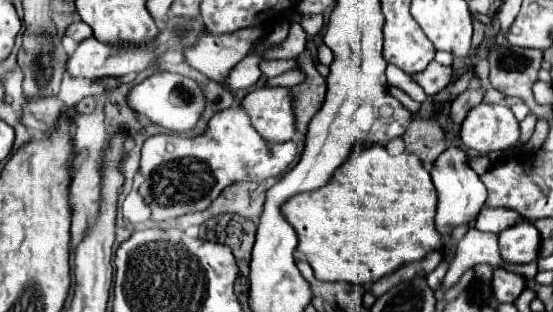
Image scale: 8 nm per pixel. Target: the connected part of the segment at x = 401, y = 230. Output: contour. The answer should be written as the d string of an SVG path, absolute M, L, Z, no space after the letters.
M357 145L347 161L333 173L331 181L315 191L297 193L283 203L283 217L297 231L297 251L305 255L321 281L349 281L369 287L403 263L419 261L429 251L443 249L443 239L435 231L437 193L421 159L411 153L391 157L381 145L367 145L357 155Z

